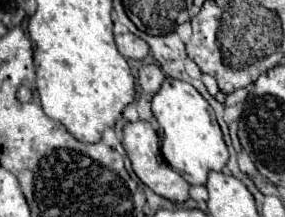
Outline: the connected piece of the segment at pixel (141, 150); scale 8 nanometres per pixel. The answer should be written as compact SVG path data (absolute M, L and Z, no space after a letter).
M133 121L133 123L125 123L123 127L123 149L127 153L127 157L131 159L131 165L133 165L133 171L135 175L151 189L155 191L157 195L163 195L171 201L185 201L189 197L189 183L177 173L173 171L161 157L161 151L159 151L159 137L157 137L157 131L151 127L151 123L147 121Z

